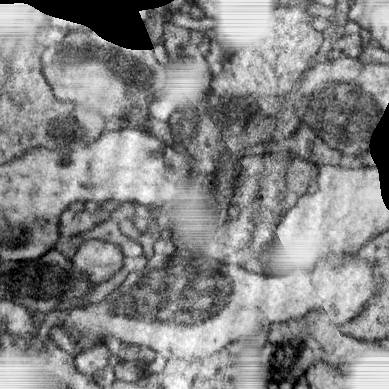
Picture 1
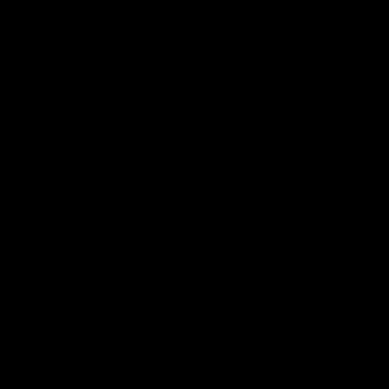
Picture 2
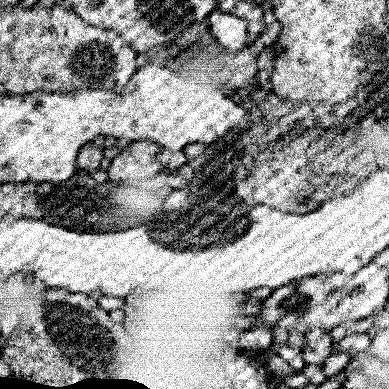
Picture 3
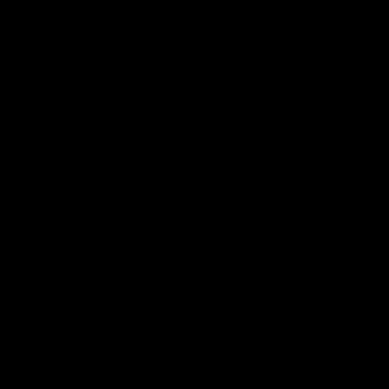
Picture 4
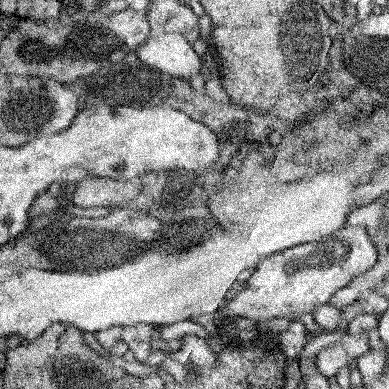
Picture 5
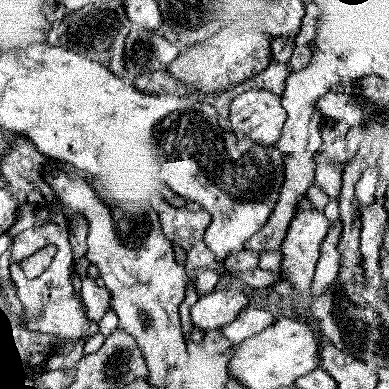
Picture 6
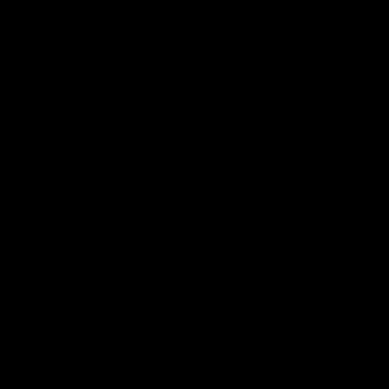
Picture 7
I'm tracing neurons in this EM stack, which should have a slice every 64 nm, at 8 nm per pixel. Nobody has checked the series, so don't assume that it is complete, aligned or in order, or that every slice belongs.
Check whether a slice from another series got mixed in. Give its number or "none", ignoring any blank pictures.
6

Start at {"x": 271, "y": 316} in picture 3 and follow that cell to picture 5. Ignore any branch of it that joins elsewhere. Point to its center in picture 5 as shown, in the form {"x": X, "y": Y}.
{"x": 295, "y": 282}

